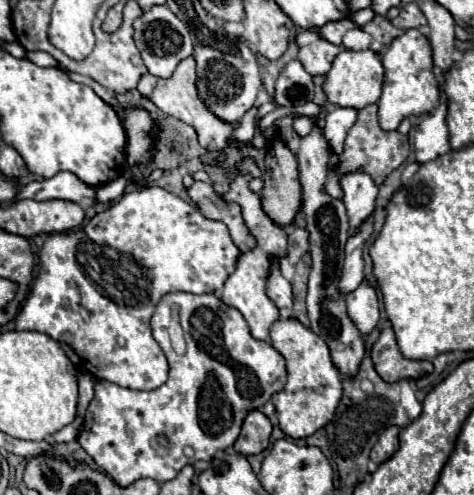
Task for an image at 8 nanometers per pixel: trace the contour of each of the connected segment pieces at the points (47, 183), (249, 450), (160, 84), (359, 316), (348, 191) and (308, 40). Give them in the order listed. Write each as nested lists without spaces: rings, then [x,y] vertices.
[[[63,171],[51,179],[37,179],[37,181],[31,181],[29,185],[21,187],[13,201],[21,201],[21,199],[35,199],[35,201],[67,199],[67,201],[79,203],[85,197],[93,199],[95,187],[79,181],[79,177],[75,177],[75,173]]]
[[[251,411],[245,421],[239,439],[235,441],[235,449],[243,455],[255,455],[267,449],[269,435],[271,435],[271,421],[261,411]]]
[[[187,57],[187,59],[183,59],[183,61],[177,65],[175,73],[173,73],[169,79],[157,79],[157,85],[155,85],[153,93],[151,93],[151,101],[153,101],[163,113],[167,113],[167,115],[171,115],[171,117],[175,117],[175,119],[181,119],[181,121],[193,125],[193,127],[197,129],[197,133],[199,133],[199,143],[201,143],[205,149],[209,149],[209,151],[213,151],[213,153],[223,151],[225,147],[231,145],[231,143],[229,143],[229,137],[231,137],[235,125],[217,119],[217,117],[205,107],[205,103],[203,103],[203,101],[199,99],[199,95],[197,95],[195,79],[197,79],[197,75],[195,75],[195,59],[193,59],[193,57]]]
[[[363,281],[353,293],[347,297],[347,315],[351,321],[355,321],[355,327],[359,329],[361,337],[367,337],[379,323],[379,303],[377,303],[377,291]]]
[[[355,173],[345,175],[341,179],[343,187],[343,203],[347,207],[349,217],[349,237],[359,233],[359,227],[363,221],[367,221],[375,209],[375,197],[377,197],[377,185],[367,173]]]
[[[301,29],[295,43],[299,49],[299,61],[311,75],[325,75],[331,69],[335,55],[341,51],[341,47],[325,41],[319,35],[319,29]]]

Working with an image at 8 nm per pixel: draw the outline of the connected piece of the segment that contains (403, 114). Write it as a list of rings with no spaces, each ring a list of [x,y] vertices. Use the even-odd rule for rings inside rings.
[[[407,29],[401,37],[397,37],[385,49],[381,63],[385,69],[385,77],[383,77],[383,93],[377,105],[379,105],[379,125],[385,131],[395,131],[403,119],[431,113],[439,107],[441,91],[439,91],[439,81],[433,73],[433,51],[429,41],[417,29]]]

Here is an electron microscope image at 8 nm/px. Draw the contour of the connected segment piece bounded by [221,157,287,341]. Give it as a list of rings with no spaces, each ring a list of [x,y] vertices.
[[[245,157],[237,163],[237,171],[233,173],[229,191],[223,195],[223,199],[227,203],[239,203],[241,205],[241,213],[245,219],[245,225],[249,229],[249,233],[255,237],[255,247],[247,253],[241,255],[241,259],[237,261],[237,269],[233,275],[229,275],[229,279],[225,281],[223,293],[221,293],[221,301],[227,303],[229,307],[235,307],[237,311],[241,311],[241,315],[245,317],[251,335],[255,339],[261,341],[269,341],[269,327],[273,321],[279,319],[279,309],[275,307],[275,303],[267,297],[265,293],[265,283],[269,277],[269,269],[275,261],[281,261],[283,257],[287,257],[287,229],[281,225],[275,225],[275,221],[271,221],[267,217],[267,213],[261,209],[261,199],[259,193],[253,193],[249,189],[249,181],[259,177],[261,169],[255,163],[255,159]]]

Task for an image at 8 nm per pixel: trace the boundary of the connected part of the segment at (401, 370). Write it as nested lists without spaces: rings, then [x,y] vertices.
[[[391,327],[381,331],[377,343],[371,349],[371,357],[375,363],[375,371],[387,383],[395,383],[399,379],[419,379],[433,371],[431,361],[407,361],[401,355]]]

